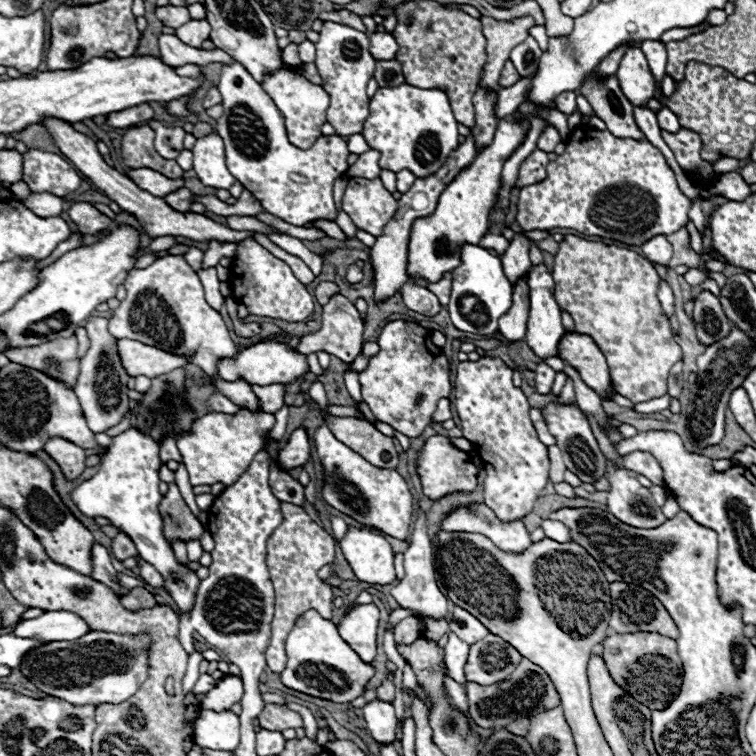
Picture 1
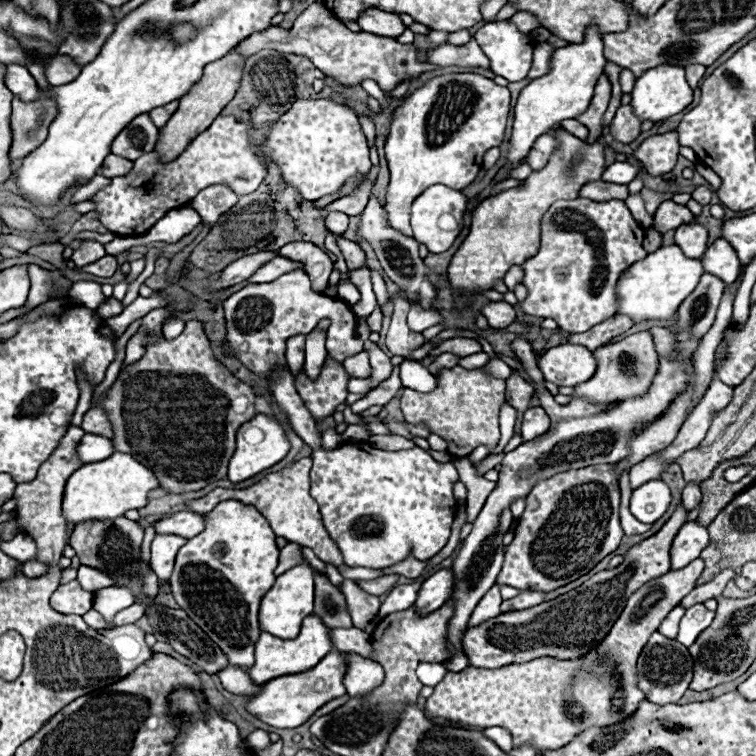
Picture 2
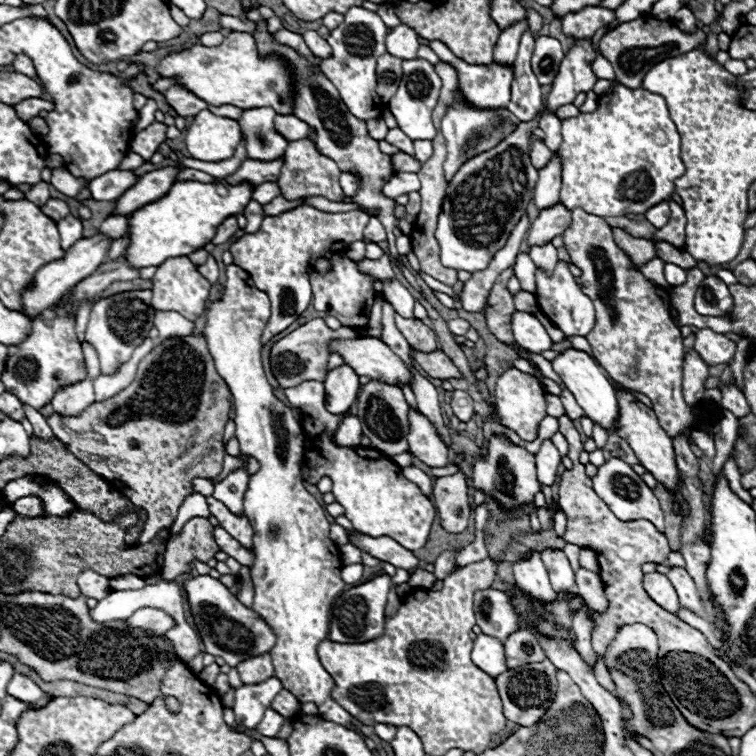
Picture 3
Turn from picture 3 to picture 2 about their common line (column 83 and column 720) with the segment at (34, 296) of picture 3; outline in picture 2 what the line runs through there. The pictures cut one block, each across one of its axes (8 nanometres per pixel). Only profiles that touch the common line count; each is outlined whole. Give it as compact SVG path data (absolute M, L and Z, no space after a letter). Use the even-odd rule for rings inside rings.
M722 238L714 240L706 248L702 264L704 264L704 272L718 276L720 280L724 280L724 284L732 284L740 274L740 260L736 258L732 246L728 246L728 242L724 242Z

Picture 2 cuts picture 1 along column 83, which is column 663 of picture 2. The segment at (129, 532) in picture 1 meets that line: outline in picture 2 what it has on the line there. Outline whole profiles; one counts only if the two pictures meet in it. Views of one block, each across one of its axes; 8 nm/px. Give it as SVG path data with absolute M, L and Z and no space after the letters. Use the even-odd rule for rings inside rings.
M650 480L632 490L630 496L630 512L636 520L644 524L656 522L670 506L670 488L662 480Z

